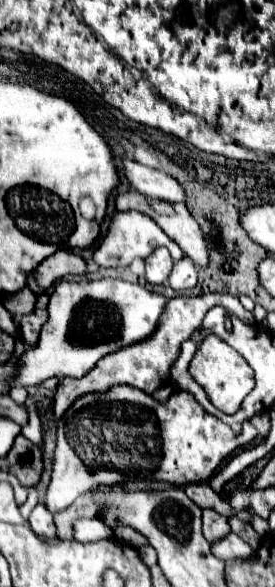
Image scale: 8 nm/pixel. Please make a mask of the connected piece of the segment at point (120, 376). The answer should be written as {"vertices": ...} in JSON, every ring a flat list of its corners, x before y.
{"vertices":[[207,293,207,295,199,295,199,297,173,297,173,299,169,299,167,309,159,321,159,327,157,327,155,335,151,335,151,339,103,357,91,371,87,371,87,375,79,377,79,379,63,377,55,391,53,413,63,415,67,411,67,407,71,407,71,403,77,399,77,395,83,395,87,391,107,391,107,387,111,387,111,383,129,383,129,385,145,391,147,395,151,395,157,387,167,385,169,383,169,367,171,367,175,355,179,353,179,343,183,343,183,339,191,337,191,333,203,321,205,313,215,305,221,305,227,313,239,317,245,323,253,323,253,319,255,319,253,313,245,311,245,307,233,295]]}

